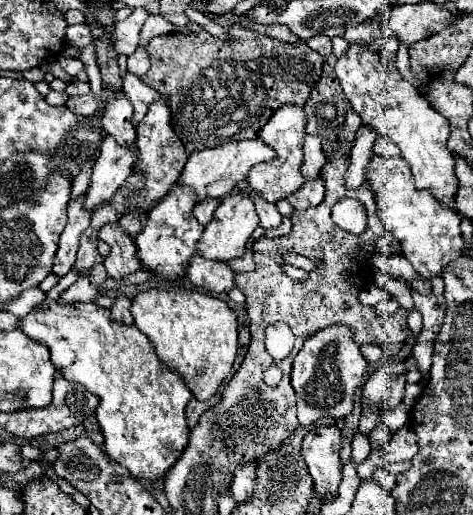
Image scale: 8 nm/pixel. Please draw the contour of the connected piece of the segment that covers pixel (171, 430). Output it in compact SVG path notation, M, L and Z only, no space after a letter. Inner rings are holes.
M51 302L47 310L33 310L27 318L19 320L19 328L31 340L37 340L49 348L51 362L55 364L57 370L65 374L65 378L83 384L91 394L101 398L101 408L95 410L95 416L105 438L103 452L109 458L109 462L117 462L125 466L135 480L147 480L147 482L161 480L169 472L169 468L181 458L189 442L185 406L193 398L193 394L189 386L181 380L177 370L165 366L157 358L151 340L135 326L113 322L109 310L99 308L93 302L89 304L75 302L69 306Z

